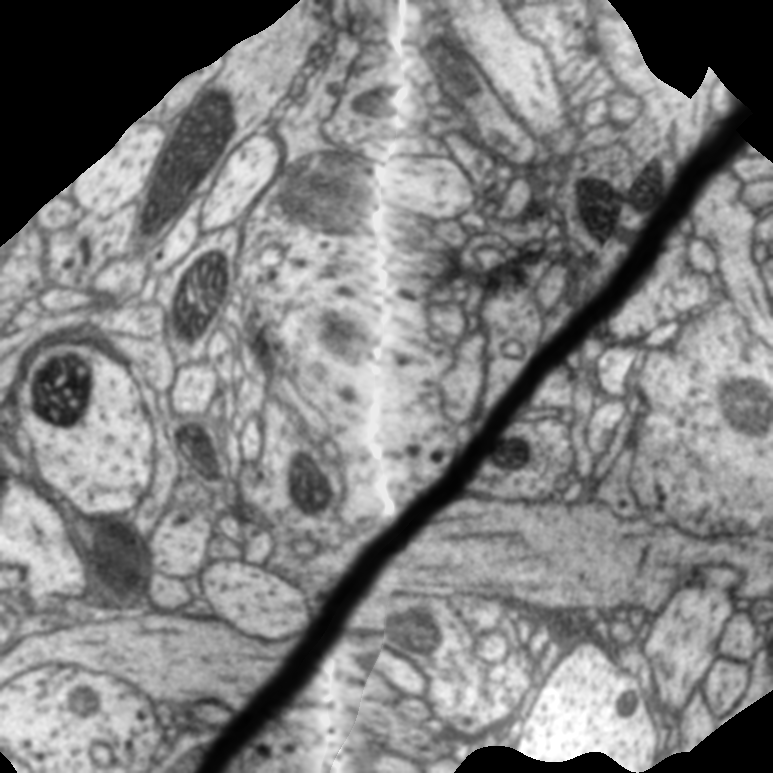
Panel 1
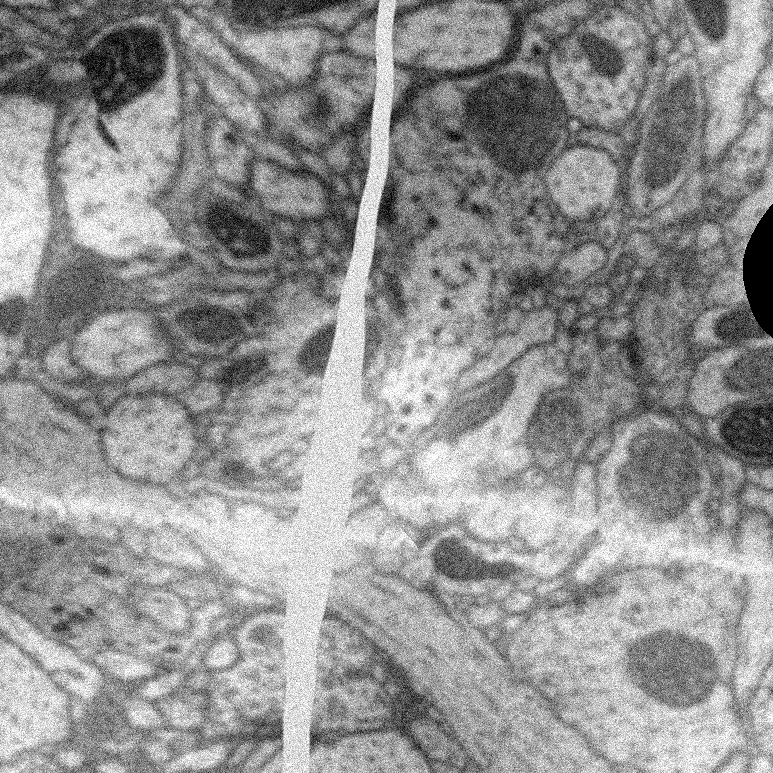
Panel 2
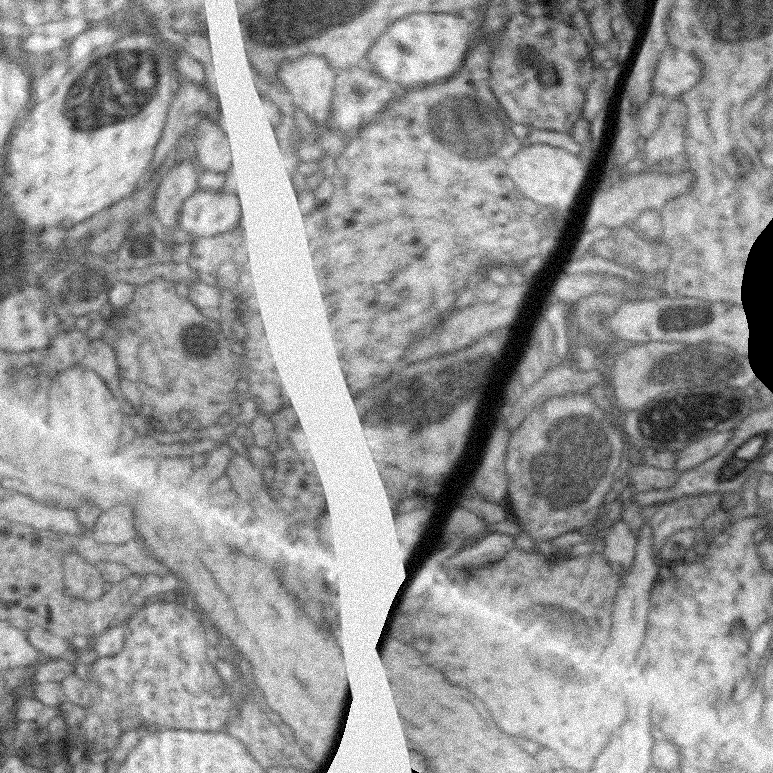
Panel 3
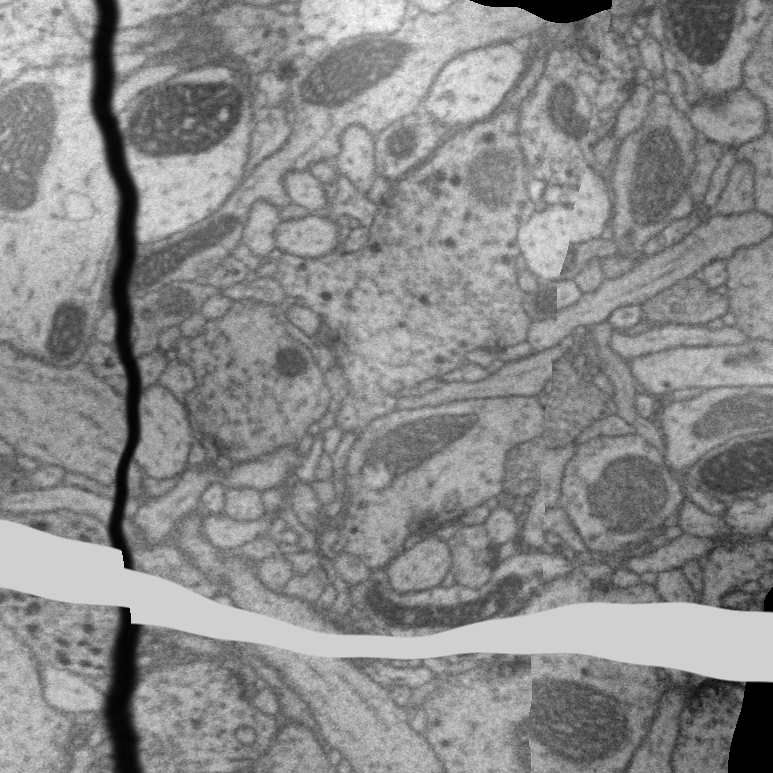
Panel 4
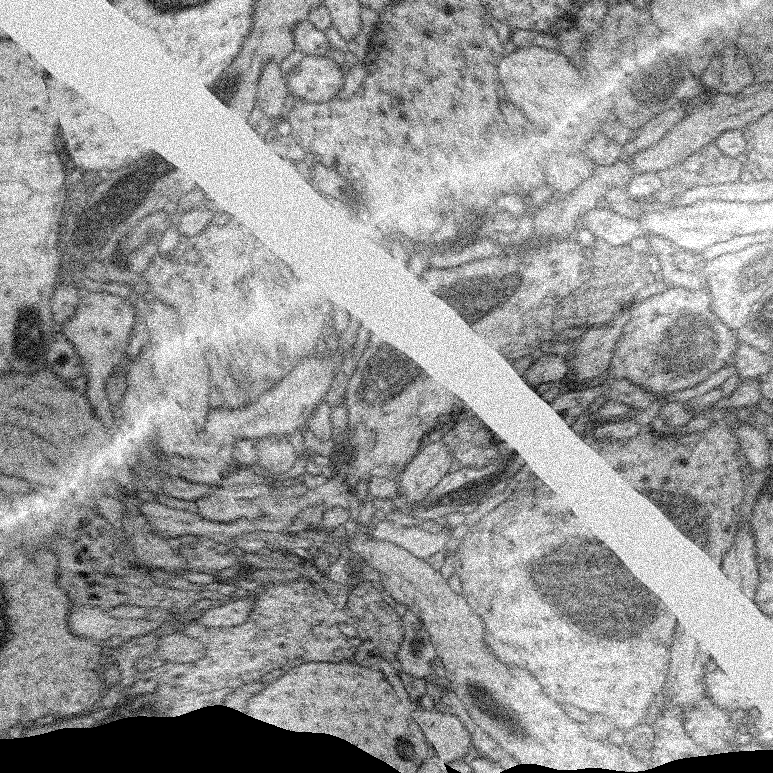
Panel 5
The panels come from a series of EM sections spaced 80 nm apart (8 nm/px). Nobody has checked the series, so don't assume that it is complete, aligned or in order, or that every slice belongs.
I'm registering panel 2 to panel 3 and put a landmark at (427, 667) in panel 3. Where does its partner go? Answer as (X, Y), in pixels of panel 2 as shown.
(523, 685)

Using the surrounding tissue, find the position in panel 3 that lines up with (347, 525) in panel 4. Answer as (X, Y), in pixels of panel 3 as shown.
(275, 482)

